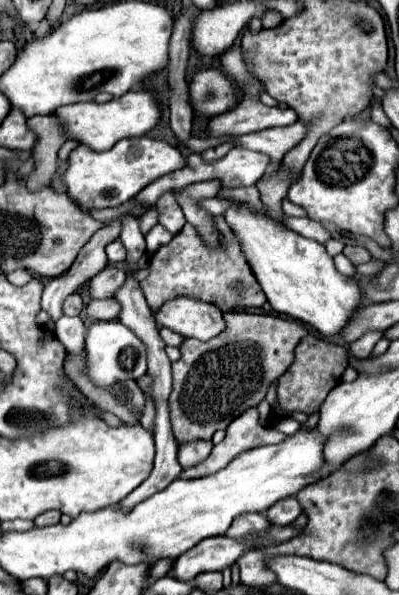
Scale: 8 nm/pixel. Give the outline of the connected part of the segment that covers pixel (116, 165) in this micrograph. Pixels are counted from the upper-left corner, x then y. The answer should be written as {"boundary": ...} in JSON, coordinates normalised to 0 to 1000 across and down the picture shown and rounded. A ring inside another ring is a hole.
{"boundary":[[[368,229],[298,235],[278,252],[263,255],[233,255],[218,245],[198,242],[168,266],[168,282],[153,292],[153,306],[168,313],[173,333],[208,356],[228,356],[233,350],[283,350],[318,339],[338,329],[338,323],[378,309],[378,303],[449,286],[459,276],[464,266],[444,249]]]}

